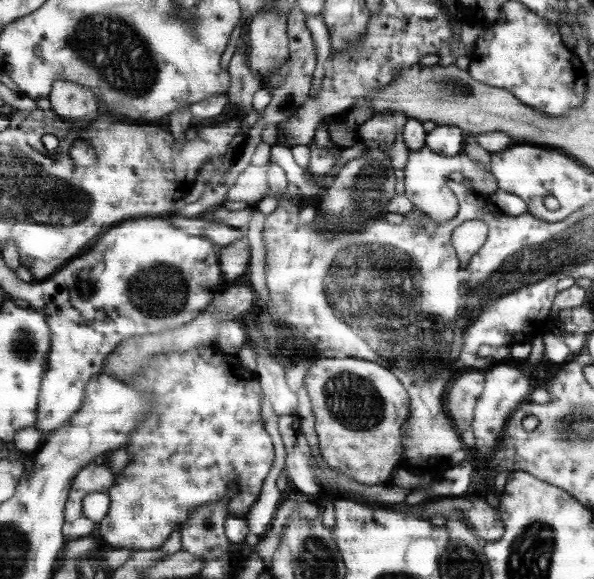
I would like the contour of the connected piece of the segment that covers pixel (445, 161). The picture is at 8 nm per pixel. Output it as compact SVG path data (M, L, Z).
M425 145L414 151L407 151L406 164L401 169L403 173L404 195L416 209L420 209L434 223L442 223L452 219L457 214L458 204L455 195L448 189L447 182L452 177L463 175L468 184L479 195L490 195L497 187L496 180L490 173L485 173L481 167L472 161L462 151L453 156L443 156L434 153Z

